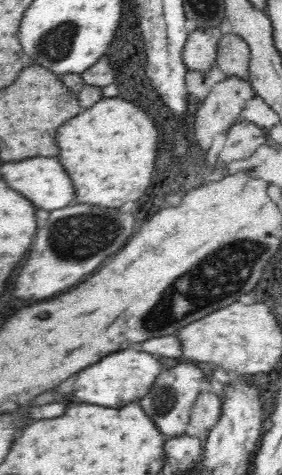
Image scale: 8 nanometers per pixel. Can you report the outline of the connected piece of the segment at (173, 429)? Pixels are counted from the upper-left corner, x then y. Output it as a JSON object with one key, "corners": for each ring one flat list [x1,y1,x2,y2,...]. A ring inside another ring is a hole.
{"corners":[[182,363,160,373,160,378,156,378,151,390,140,401,146,415,156,423,156,427,166,435,166,439,180,437,187,433,193,403,200,395,202,381,202,371,198,367]]}

